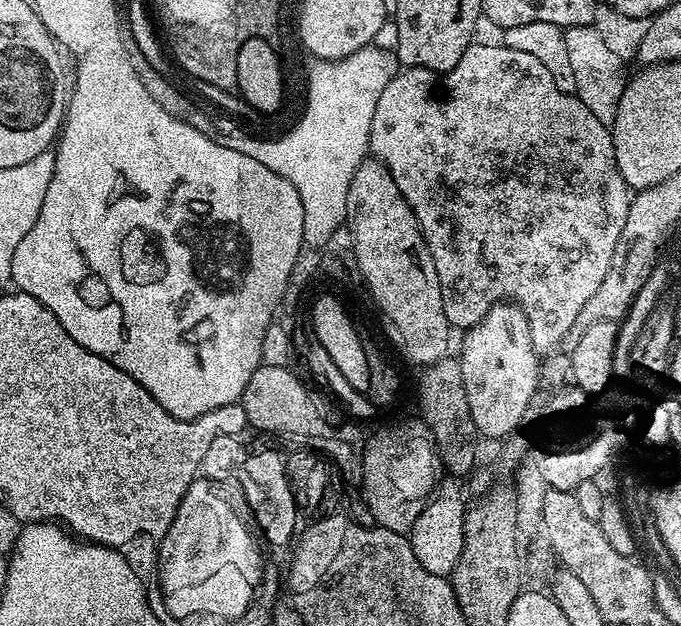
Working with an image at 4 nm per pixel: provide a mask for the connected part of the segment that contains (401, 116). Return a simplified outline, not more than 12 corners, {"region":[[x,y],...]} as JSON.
{"region":[[533,55],[404,68],[368,147],[453,329],[537,356],[618,255],[609,125]]}

